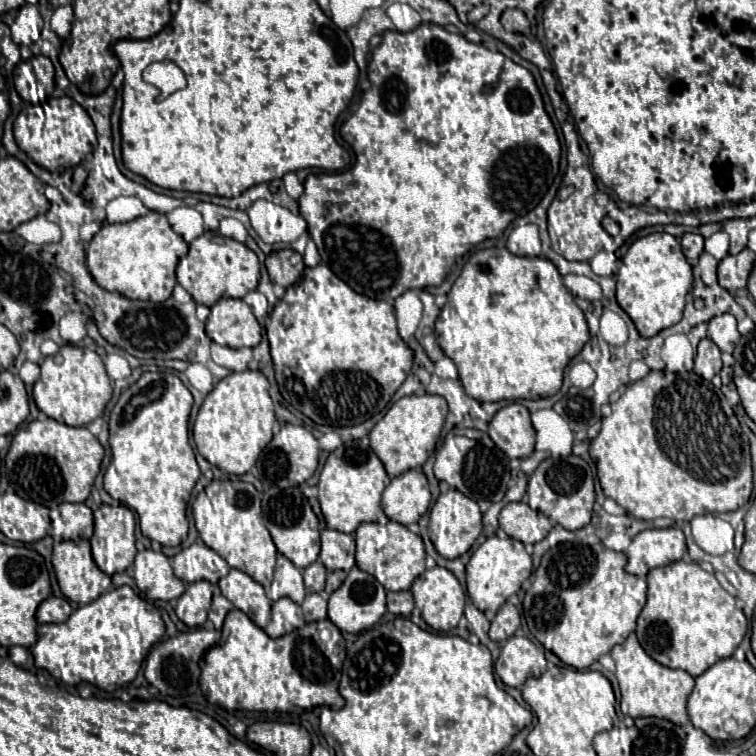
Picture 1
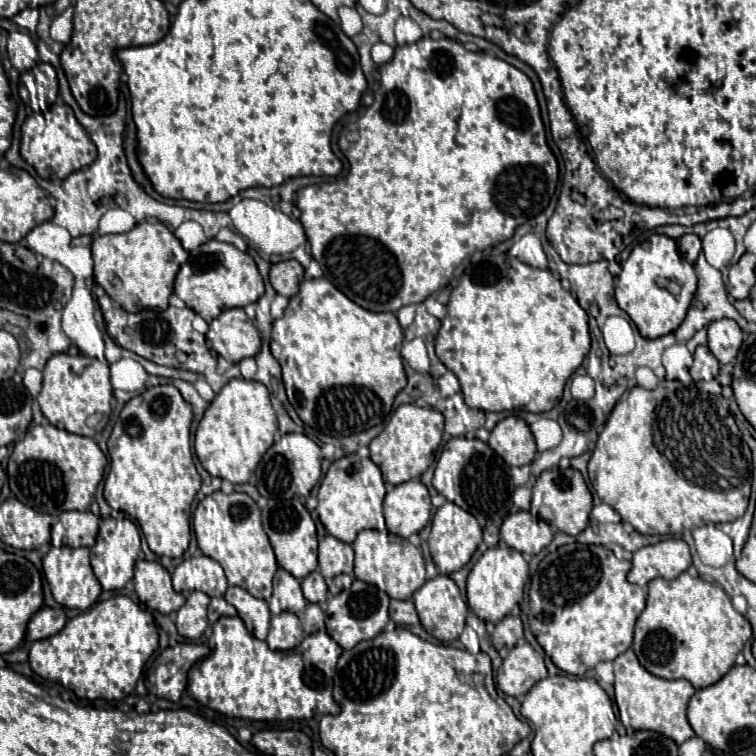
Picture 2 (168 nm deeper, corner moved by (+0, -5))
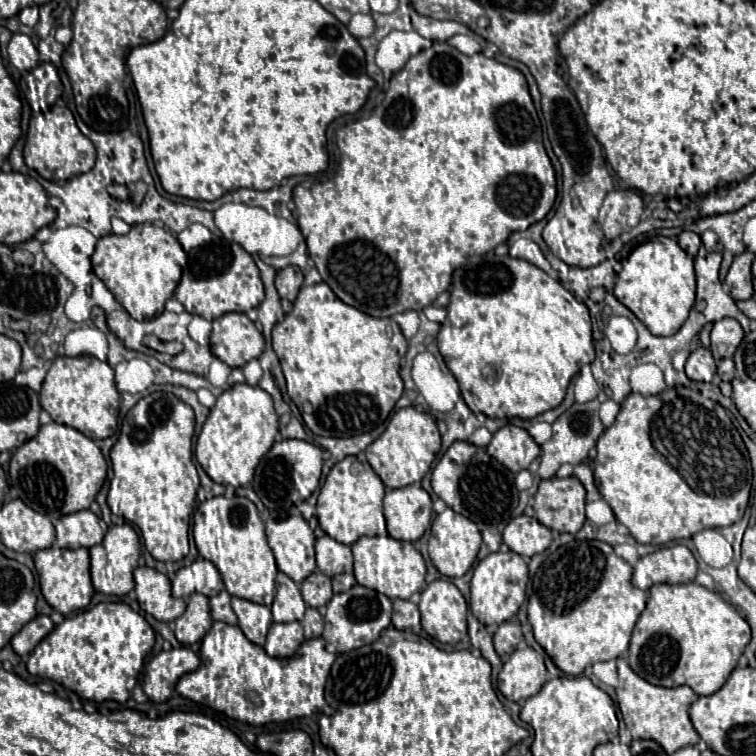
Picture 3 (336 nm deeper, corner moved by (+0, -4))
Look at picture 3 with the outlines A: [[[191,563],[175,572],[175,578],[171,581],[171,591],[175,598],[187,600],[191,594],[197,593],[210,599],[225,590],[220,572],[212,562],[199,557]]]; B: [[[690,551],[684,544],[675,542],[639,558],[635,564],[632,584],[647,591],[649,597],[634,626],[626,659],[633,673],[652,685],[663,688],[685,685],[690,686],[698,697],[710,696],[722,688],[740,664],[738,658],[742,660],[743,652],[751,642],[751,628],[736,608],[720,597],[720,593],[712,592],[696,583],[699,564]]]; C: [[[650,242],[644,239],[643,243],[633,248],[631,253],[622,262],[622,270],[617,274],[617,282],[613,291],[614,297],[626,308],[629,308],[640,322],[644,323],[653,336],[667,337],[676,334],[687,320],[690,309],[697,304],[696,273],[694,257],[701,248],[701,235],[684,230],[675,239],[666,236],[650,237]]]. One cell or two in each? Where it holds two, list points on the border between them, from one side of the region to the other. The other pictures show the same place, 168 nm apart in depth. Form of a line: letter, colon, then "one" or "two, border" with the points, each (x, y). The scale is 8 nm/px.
A: one
B: two, border (694, 581), (679, 584), (655, 583), (648, 591)
C: two, border (676, 238), (677, 243), (693, 258)

